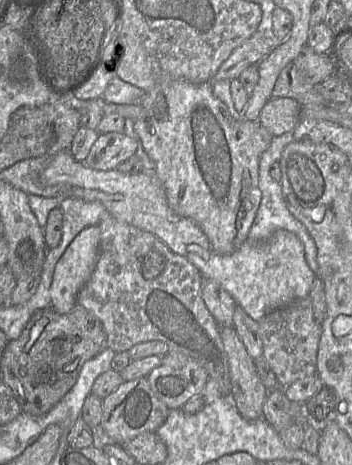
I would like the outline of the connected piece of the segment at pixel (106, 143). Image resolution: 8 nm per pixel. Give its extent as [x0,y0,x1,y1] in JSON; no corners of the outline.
[83,133,137,170]

